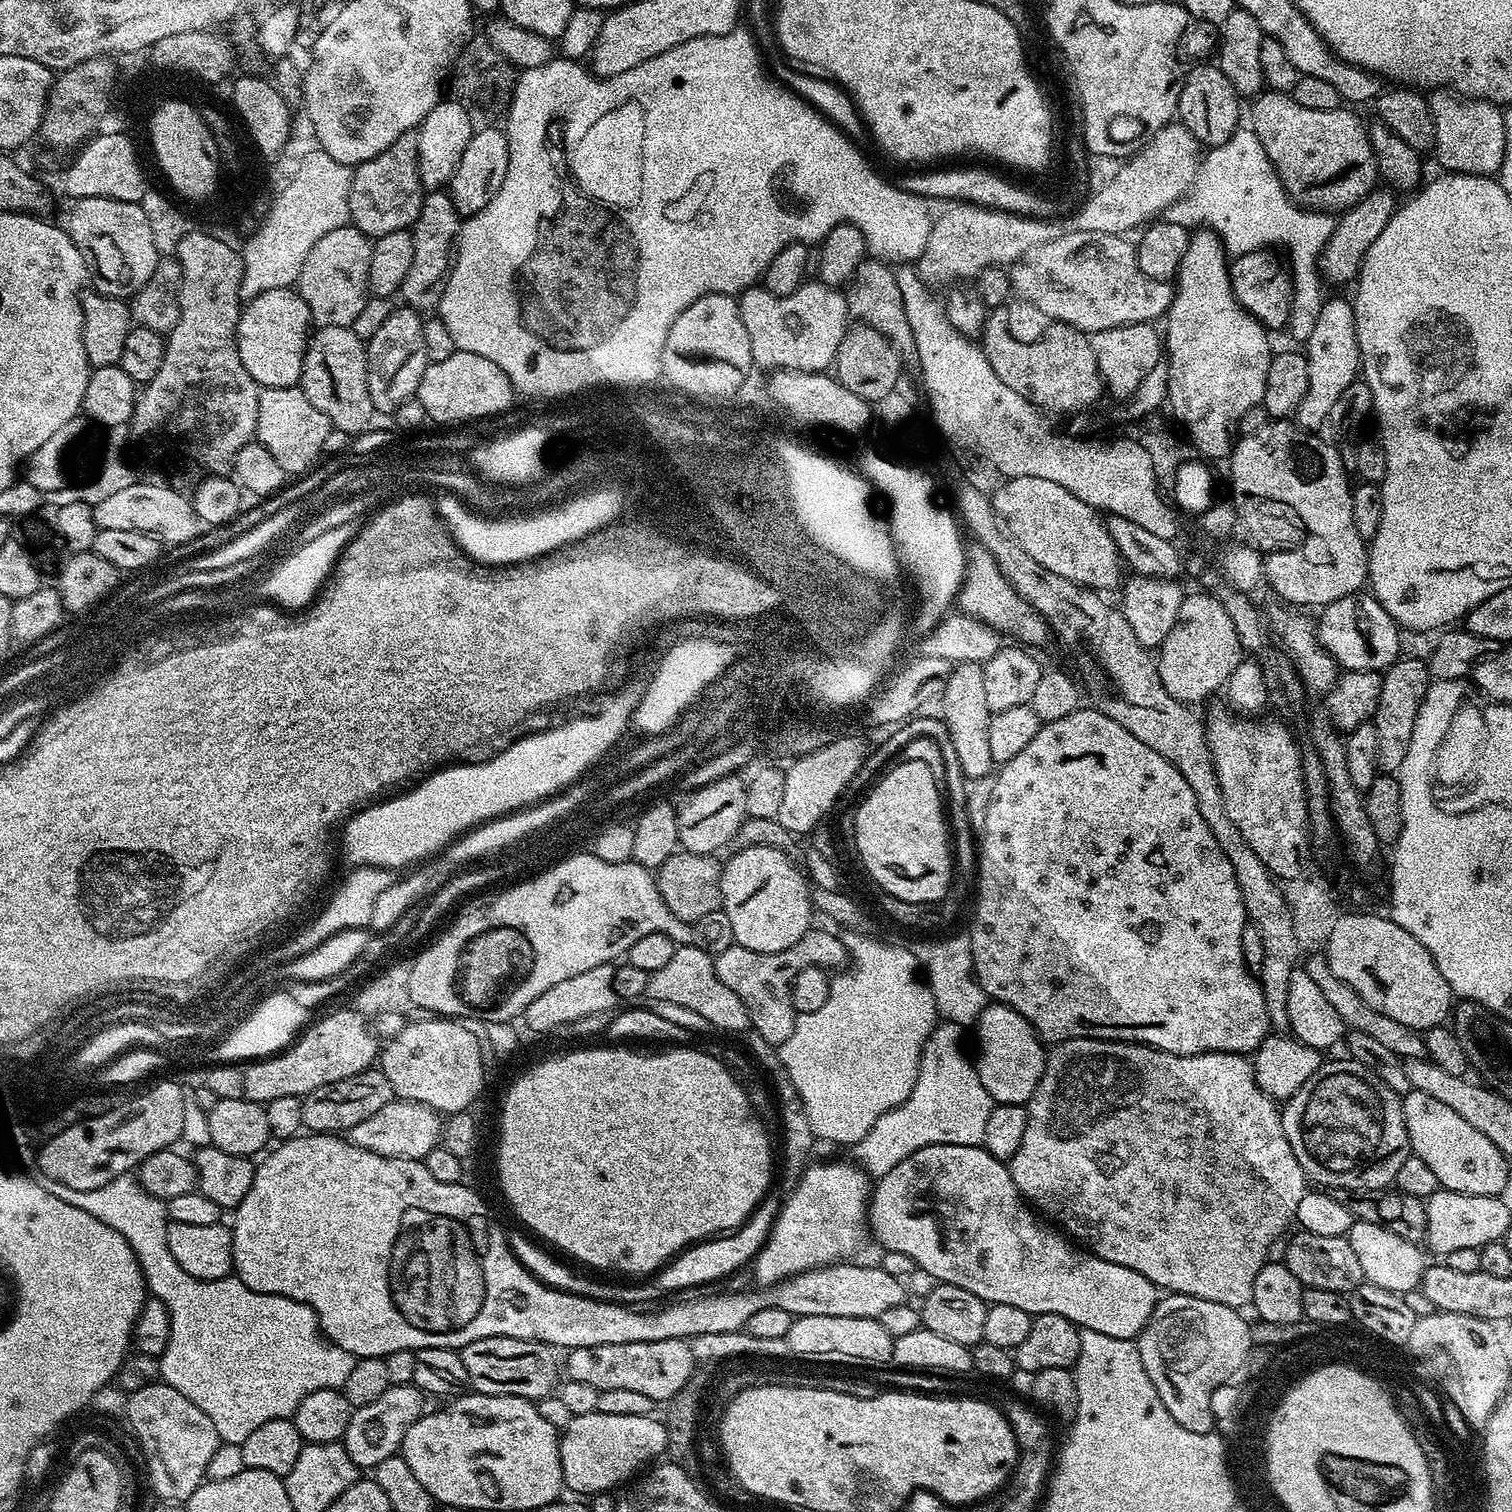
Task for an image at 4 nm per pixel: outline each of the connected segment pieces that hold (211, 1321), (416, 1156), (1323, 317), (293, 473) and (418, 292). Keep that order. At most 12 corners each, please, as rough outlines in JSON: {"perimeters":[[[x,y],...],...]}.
{"perimeters":[[[135,1175],[40,1176],[118,1230],[170,1314],[163,1383],[240,1445],[357,1357],[311,1306],[199,1280]],[[394,1098],[346,1136],[386,1158],[423,1160],[442,1116]],[[1327,299],[1306,342],[1295,423],[1319,430],[1362,372],[1352,300]],[[261,388],[254,440],[289,477],[321,459],[330,418],[295,388]],[[447,191],[425,195],[398,296],[439,305],[462,218]]]}

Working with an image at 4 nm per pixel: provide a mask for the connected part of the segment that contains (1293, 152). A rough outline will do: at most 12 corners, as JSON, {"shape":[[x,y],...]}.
{"shape":[[1267,89],[1258,135],[1288,196],[1345,211],[1380,175],[1365,121]]}

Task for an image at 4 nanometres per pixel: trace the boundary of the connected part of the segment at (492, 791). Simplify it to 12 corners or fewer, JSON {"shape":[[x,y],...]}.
{"shape":[[612,708],[441,768],[347,817],[358,868],[427,861],[564,791],[625,735]]}

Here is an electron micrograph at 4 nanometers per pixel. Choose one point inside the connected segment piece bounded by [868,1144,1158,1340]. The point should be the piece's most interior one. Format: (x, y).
(954, 1210)

